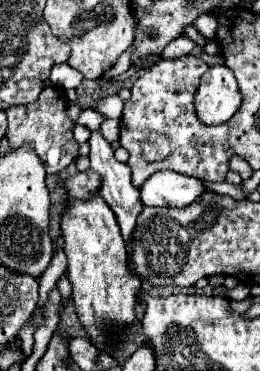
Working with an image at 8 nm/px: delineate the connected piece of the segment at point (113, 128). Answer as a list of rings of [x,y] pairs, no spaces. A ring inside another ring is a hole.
[[[109,118],[109,120],[105,120],[105,124],[101,126],[103,128],[103,136],[109,140],[109,142],[117,142],[119,140],[119,120],[115,120],[115,118]]]

